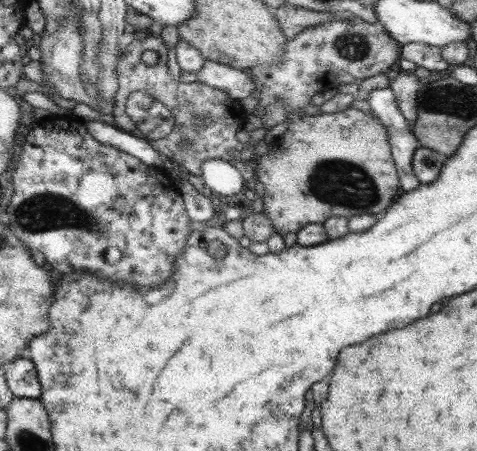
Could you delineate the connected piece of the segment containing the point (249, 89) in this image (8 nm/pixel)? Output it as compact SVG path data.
M207 59L203 61L201 70L195 74L195 80L210 88L223 91L237 101L255 96L258 88L247 72Z

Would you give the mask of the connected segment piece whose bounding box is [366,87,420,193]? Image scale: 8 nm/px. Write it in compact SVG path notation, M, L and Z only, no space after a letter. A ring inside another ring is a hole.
M388 87L371 90L367 94L367 104L372 115L388 134L390 156L393 159L400 192L415 190L420 185L412 171L412 156L419 147L417 139L409 129L406 118L399 112L393 91Z

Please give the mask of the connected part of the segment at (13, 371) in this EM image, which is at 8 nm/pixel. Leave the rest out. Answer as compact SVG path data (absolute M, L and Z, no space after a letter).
M19 357L7 362L5 370L6 385L14 398L38 399L41 396L41 383L38 381L38 371L31 359Z

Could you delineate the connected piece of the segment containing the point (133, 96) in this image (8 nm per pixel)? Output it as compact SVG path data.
M140 90L130 92L126 96L124 111L136 128L150 140L165 138L174 127L169 109Z

